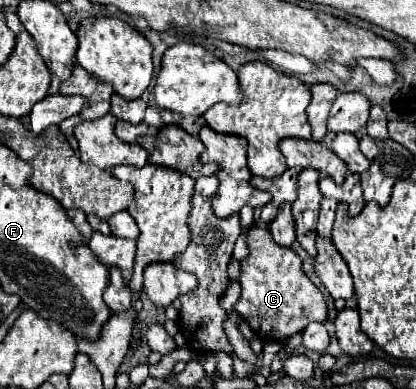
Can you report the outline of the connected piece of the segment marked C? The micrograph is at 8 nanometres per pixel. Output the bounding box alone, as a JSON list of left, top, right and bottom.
[234,225,328,343]

